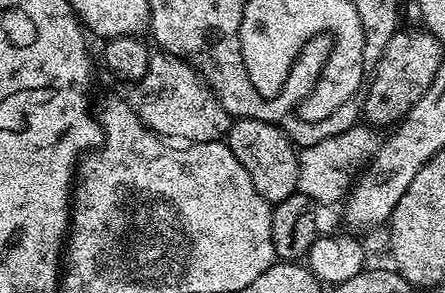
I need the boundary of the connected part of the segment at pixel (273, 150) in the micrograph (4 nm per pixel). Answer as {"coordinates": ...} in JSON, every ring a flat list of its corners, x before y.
{"coordinates":[[236,118,226,133,227,148,245,165,253,189,261,193,265,202,272,205,285,201,285,197,299,190,299,151,283,130,272,122]]}

